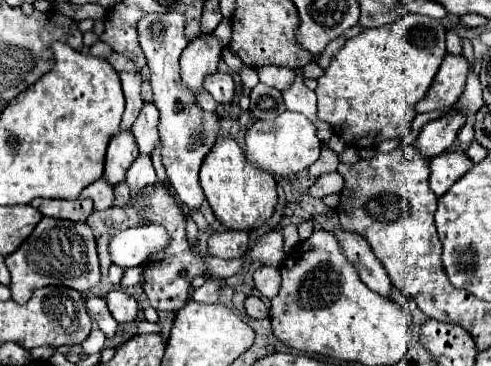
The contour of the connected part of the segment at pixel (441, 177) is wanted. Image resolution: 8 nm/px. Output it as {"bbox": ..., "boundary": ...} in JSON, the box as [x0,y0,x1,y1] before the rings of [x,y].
{"bbox":[428,151,474,197],"boundary":[[[444,151],[430,159],[428,185],[436,197],[442,197],[462,175],[466,175],[474,163],[462,151]]]}

